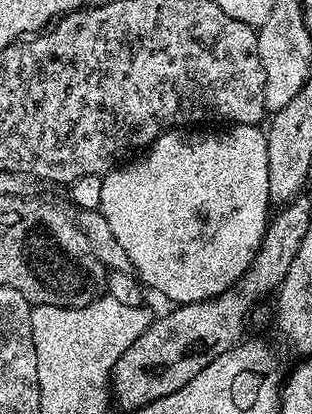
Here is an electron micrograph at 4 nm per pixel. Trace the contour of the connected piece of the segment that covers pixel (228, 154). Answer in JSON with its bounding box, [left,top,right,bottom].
[100,124,271,304]

